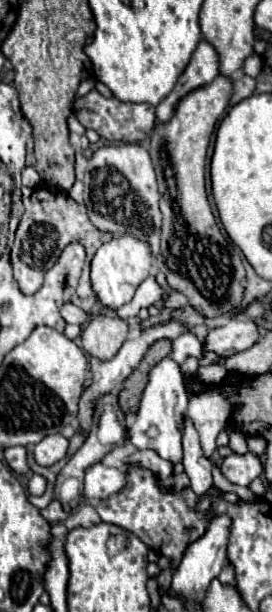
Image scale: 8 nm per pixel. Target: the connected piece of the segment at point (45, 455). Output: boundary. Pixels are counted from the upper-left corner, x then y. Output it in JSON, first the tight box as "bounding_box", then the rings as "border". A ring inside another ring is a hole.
{"bounding_box":[33,433,69,465],"border":[[[61,433],[47,435],[43,441],[39,441],[35,445],[35,451],[33,451],[35,461],[39,465],[53,465],[53,463],[57,463],[59,459],[65,457],[67,445],[69,445],[69,441]]]}

